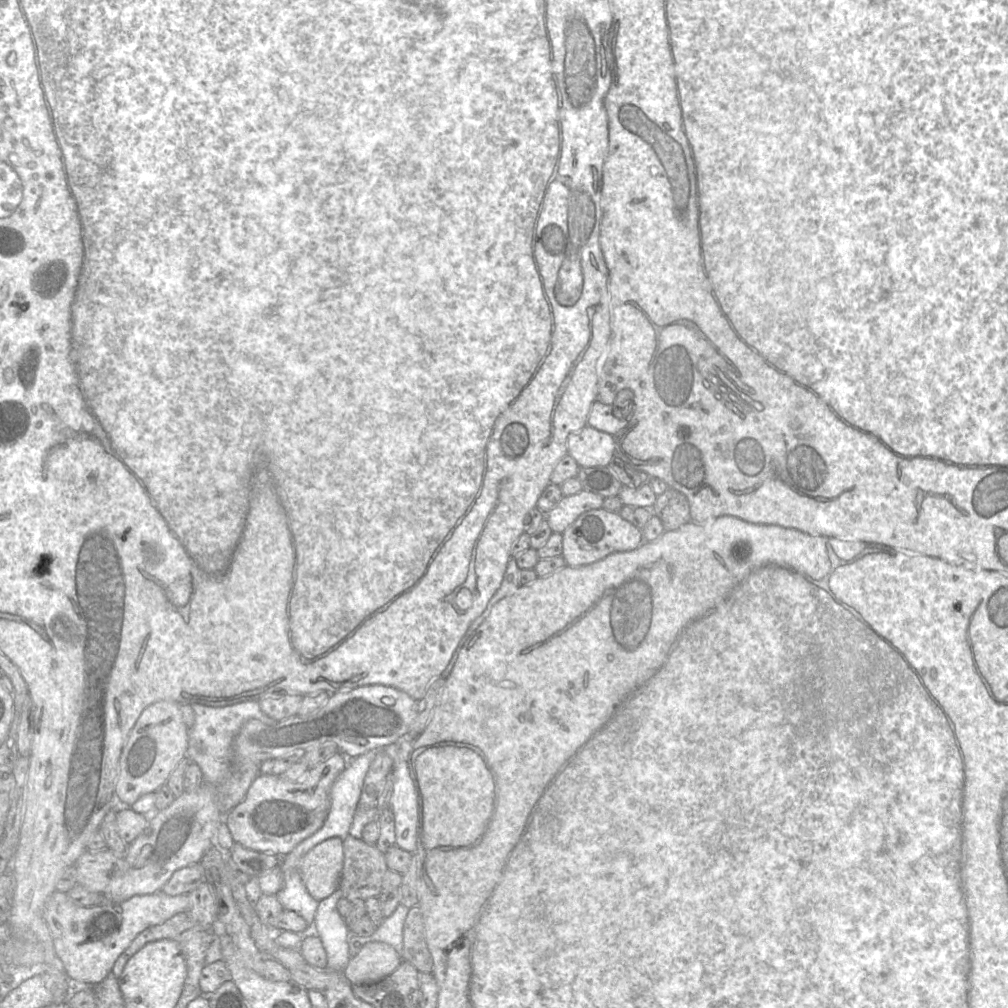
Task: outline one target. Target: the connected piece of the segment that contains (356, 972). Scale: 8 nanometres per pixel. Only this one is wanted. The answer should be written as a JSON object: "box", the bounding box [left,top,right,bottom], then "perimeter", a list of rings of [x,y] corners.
{"box":[342,942,402,985],"perimeter":[[[371,942],[351,957],[342,973],[352,985],[368,985],[389,976],[402,961],[395,948],[383,942]]]}

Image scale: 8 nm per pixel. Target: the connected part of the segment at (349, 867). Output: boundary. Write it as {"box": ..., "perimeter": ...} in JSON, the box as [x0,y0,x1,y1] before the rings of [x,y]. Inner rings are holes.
{"box":[338,835,388,903],"perimeter":[[[347,835],[343,839],[344,863],[338,890],[352,903],[379,896],[388,867],[385,854],[375,844]]]}

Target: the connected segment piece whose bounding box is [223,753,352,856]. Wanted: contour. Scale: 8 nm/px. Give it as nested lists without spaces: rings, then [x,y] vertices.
[[[336,753],[327,761],[311,767],[296,781],[284,781],[274,774],[260,774],[251,784],[244,800],[224,815],[224,822],[235,843],[246,848],[285,856],[299,843],[317,832],[324,824],[331,805],[330,792],[333,783],[344,771],[348,760],[342,753]]]

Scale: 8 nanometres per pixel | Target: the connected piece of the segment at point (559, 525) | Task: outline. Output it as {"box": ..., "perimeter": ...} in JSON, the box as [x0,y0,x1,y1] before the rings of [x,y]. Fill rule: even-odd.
{"box":[545,490,603,533],"perimeter":[[[584,490],[574,495],[563,496],[551,510],[545,513],[545,521],[552,532],[562,533],[582,513],[601,508],[603,502],[602,496]]]}

